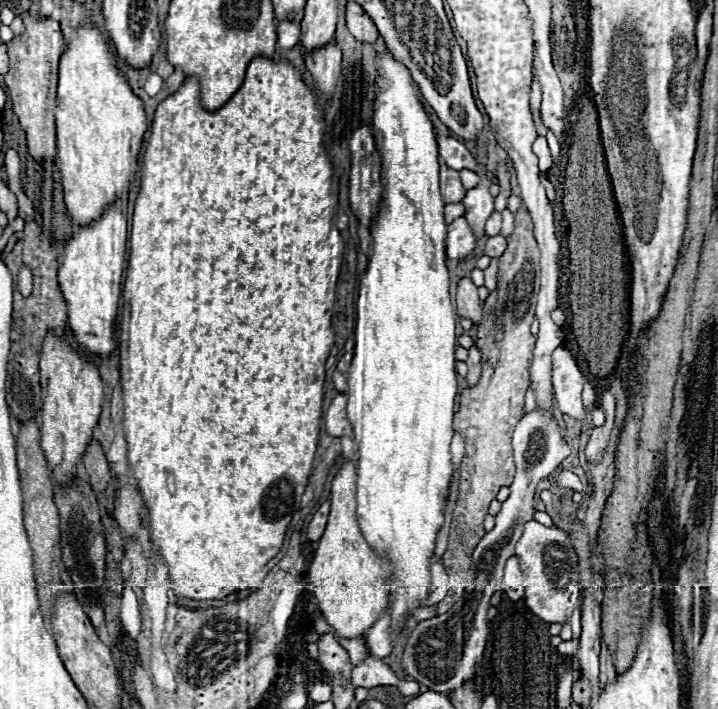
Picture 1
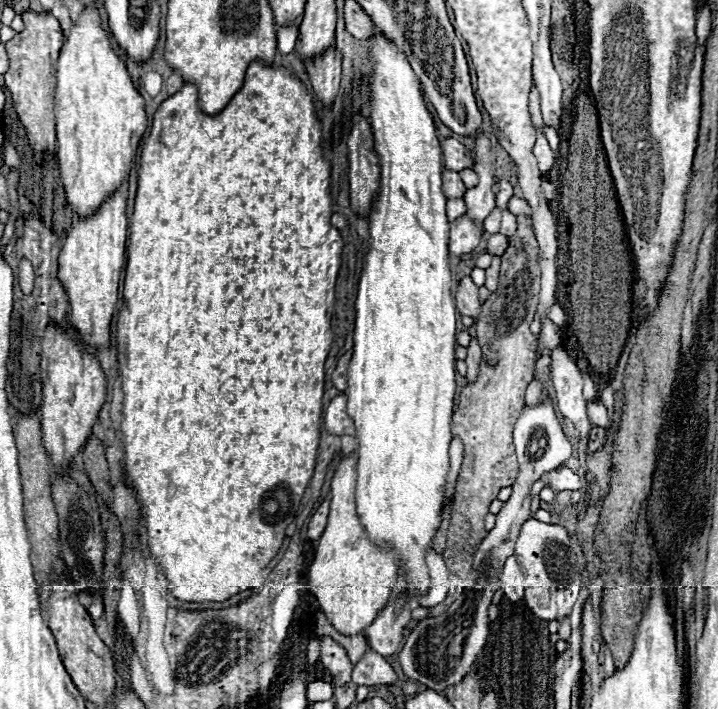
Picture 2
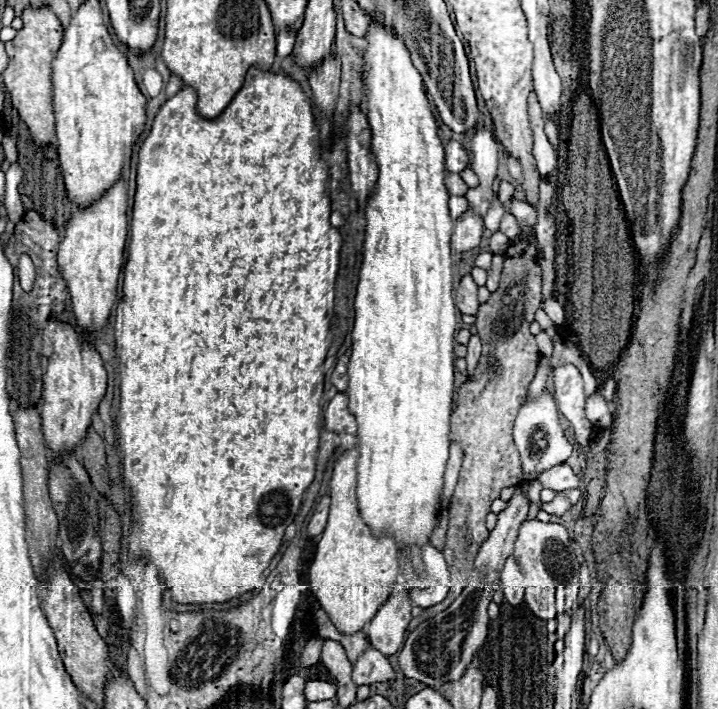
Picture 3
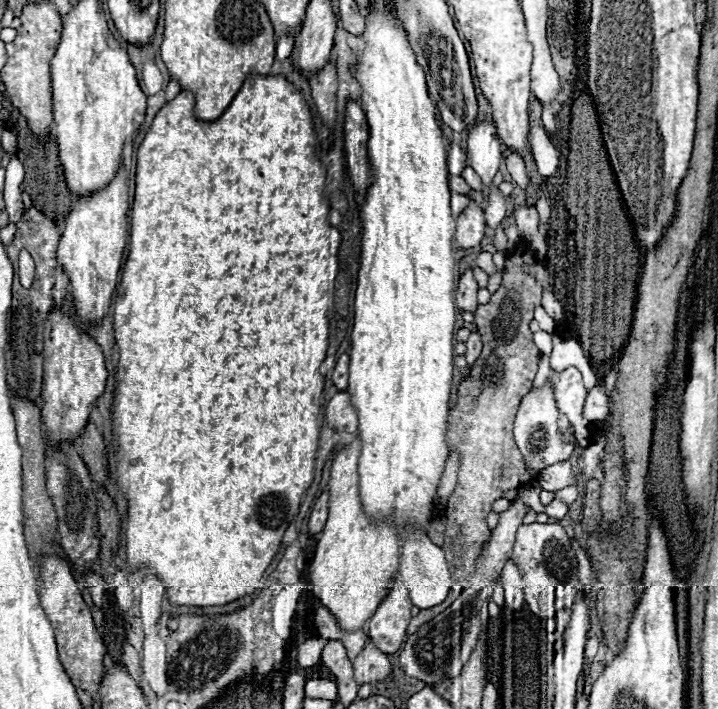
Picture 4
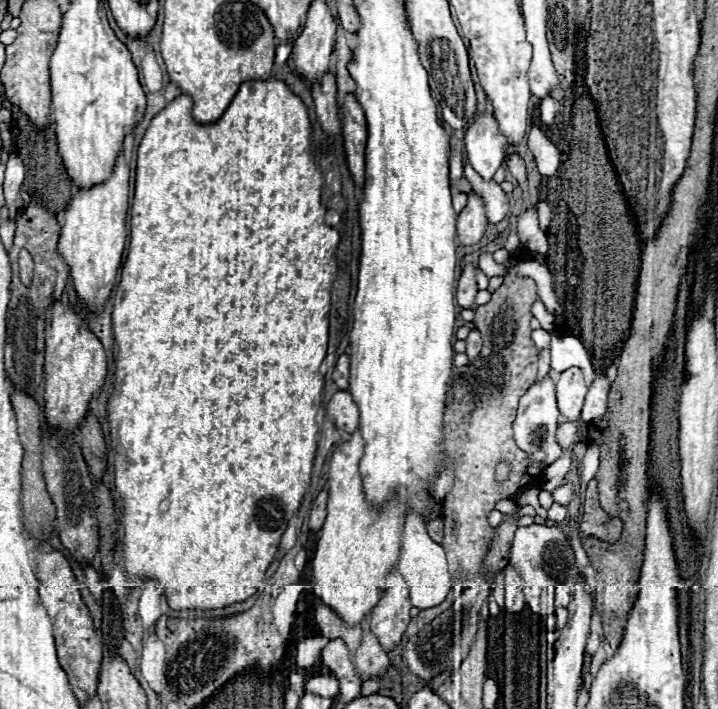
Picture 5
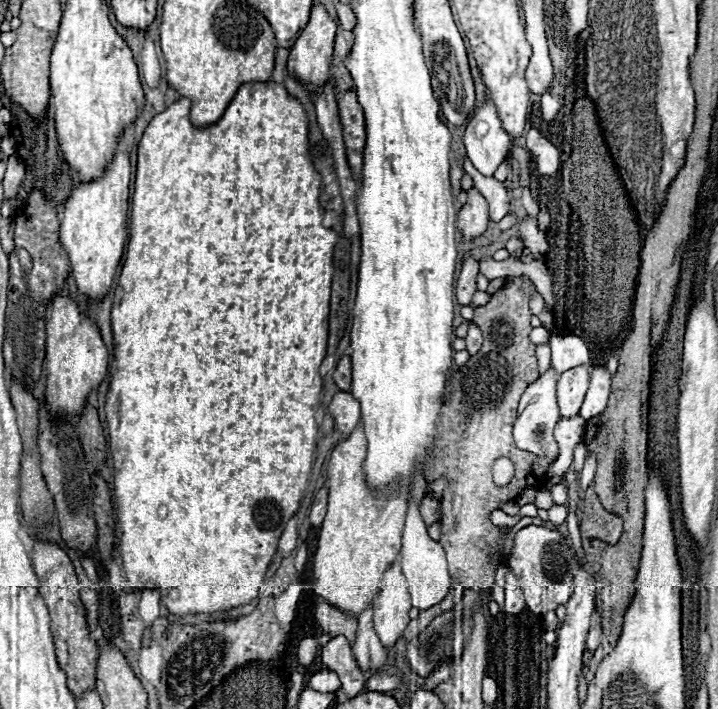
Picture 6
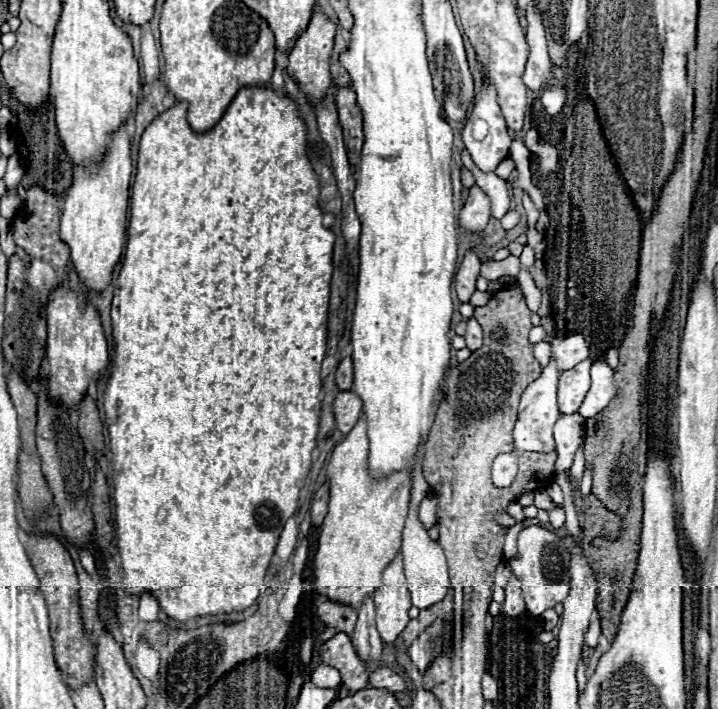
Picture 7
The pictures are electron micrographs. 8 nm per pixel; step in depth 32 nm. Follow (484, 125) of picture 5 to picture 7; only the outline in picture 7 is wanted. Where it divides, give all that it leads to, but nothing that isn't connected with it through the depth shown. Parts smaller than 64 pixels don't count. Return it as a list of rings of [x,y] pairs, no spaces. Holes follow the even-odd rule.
[[[482,76],[482,90],[474,96],[474,104],[472,104],[470,112],[468,112],[468,118],[466,118],[466,124],[464,124],[464,130],[462,130],[462,138],[464,138],[466,150],[470,152],[474,164],[476,164],[480,170],[484,170],[484,172],[496,170],[496,166],[498,166],[504,158],[508,158],[512,136],[508,134],[508,128],[506,128],[502,110],[500,110],[500,106],[498,106],[496,88],[494,88],[494,84],[490,84],[484,76]]]

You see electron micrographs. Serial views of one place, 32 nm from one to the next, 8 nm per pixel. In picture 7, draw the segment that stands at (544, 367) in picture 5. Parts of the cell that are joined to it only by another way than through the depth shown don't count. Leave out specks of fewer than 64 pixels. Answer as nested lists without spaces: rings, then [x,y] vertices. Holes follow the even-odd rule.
[[[536,342],[534,346],[532,346],[532,352],[534,352],[534,358],[542,364],[542,368],[546,366],[546,362],[550,360],[550,344],[546,344],[546,342]]]

